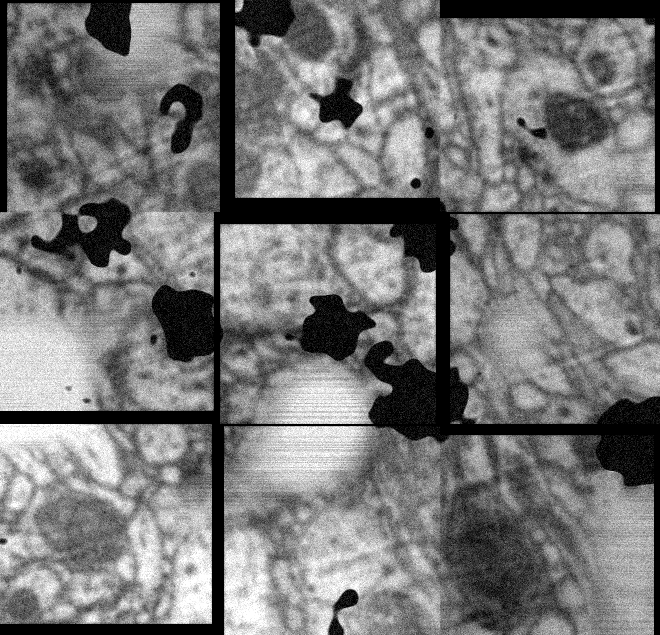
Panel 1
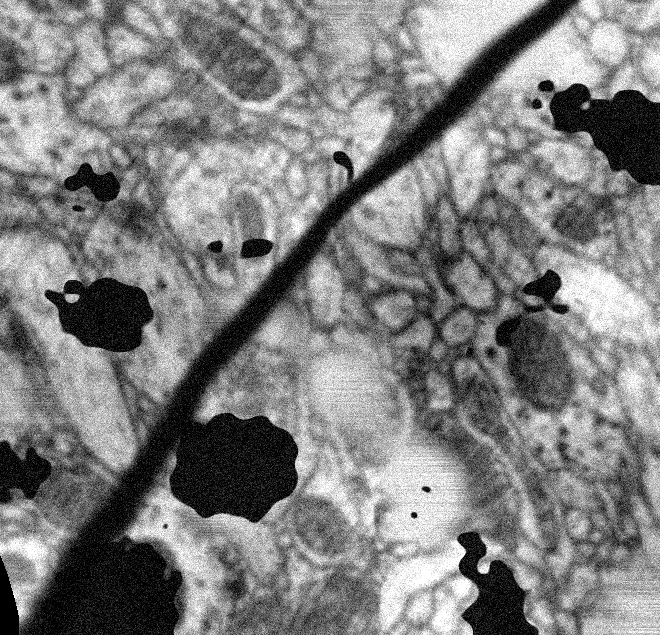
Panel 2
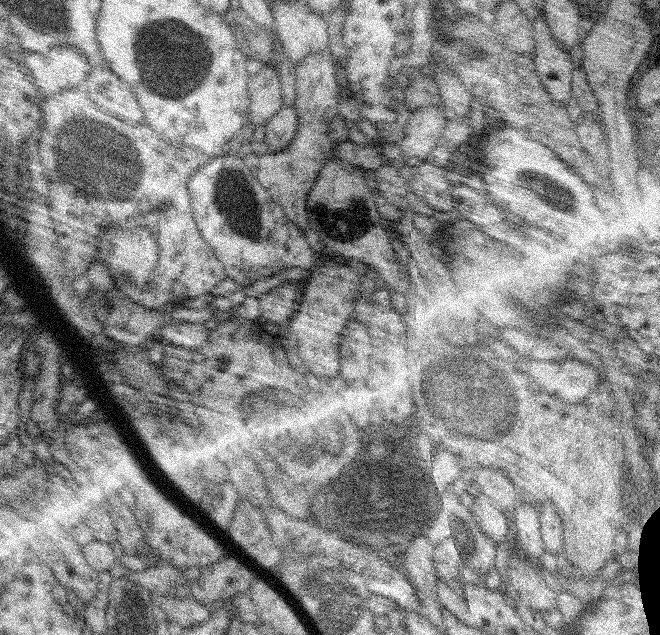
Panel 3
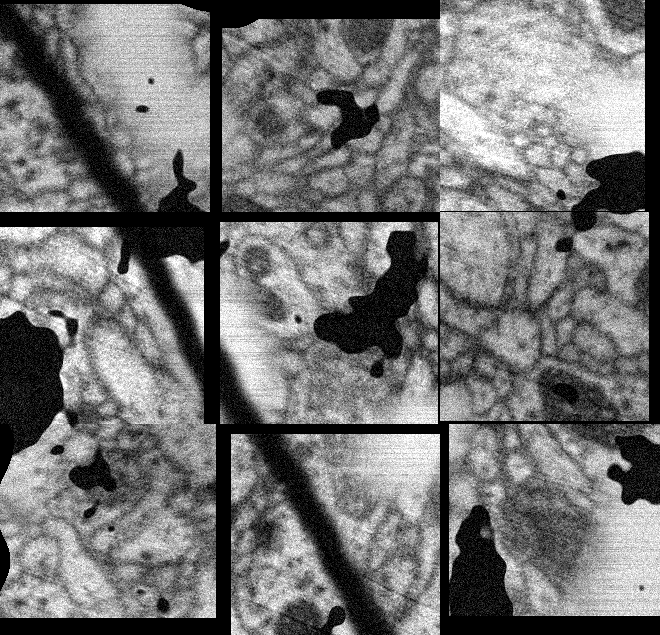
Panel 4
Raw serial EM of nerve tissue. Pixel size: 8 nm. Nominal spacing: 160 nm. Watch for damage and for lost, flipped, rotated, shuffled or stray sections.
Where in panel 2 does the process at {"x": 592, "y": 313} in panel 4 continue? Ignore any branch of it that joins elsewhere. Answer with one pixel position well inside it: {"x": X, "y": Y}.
{"x": 605, "y": 304}

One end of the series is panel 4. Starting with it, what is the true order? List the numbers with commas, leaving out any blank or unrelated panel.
4, 2, 1, 3

